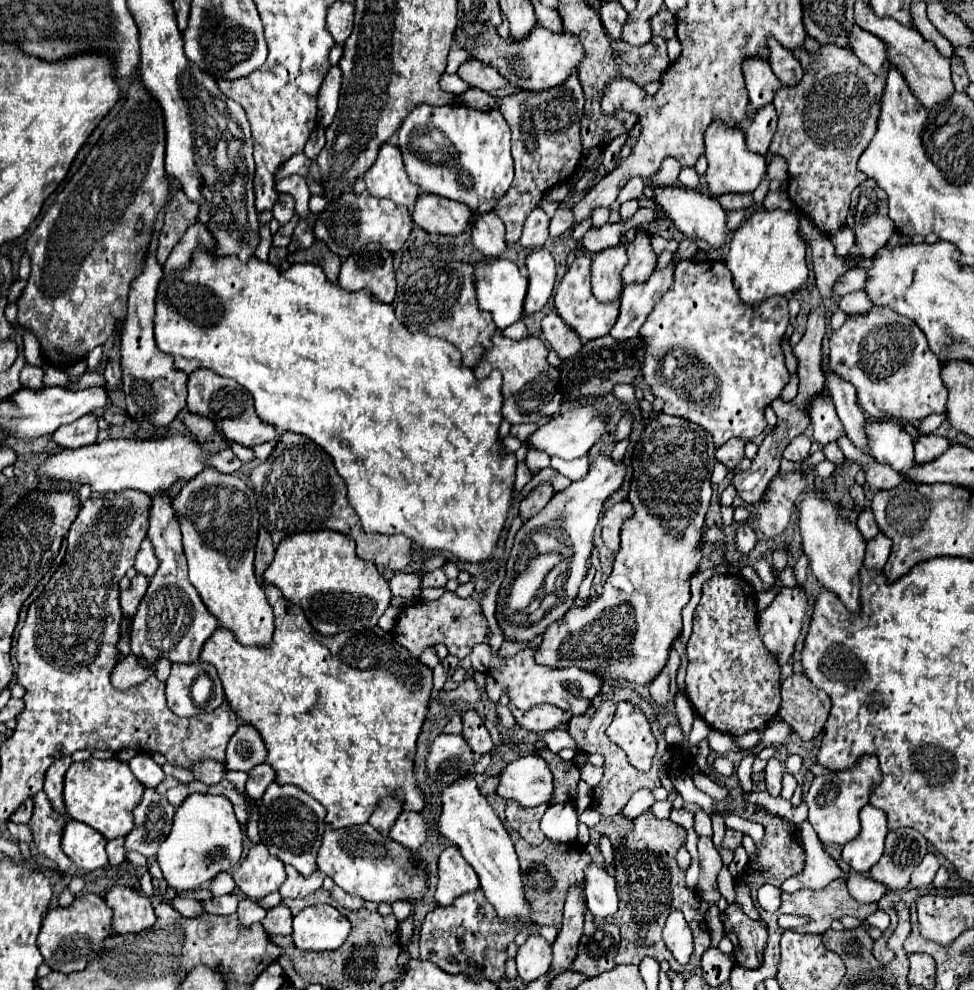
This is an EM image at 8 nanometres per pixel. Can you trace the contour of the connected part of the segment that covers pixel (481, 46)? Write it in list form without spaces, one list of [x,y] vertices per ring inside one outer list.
[[[460,18],[460,24],[454,32],[458,48],[466,50],[472,58],[492,66],[498,70],[502,78],[506,78],[512,86],[522,90],[546,90],[552,86],[558,86],[566,80],[566,76],[576,70],[576,64],[580,64],[584,56],[584,48],[578,40],[578,36],[570,32],[550,32],[540,22],[530,30],[530,34],[522,40],[500,38],[496,28],[482,28],[482,24],[466,24],[464,18]]]

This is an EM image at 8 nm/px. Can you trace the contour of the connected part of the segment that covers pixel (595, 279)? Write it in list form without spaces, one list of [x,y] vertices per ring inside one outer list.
[[[612,246],[592,260],[592,292],[600,302],[610,302],[622,294],[622,278],[620,272],[626,264],[626,248]]]

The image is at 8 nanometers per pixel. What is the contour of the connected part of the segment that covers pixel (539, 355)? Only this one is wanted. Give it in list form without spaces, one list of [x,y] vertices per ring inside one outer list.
[[[502,334],[492,336],[494,348],[484,356],[482,364],[474,374],[478,380],[486,378],[494,368],[502,372],[504,384],[502,384],[502,394],[504,394],[504,406],[502,406],[502,416],[510,424],[530,424],[538,422],[544,416],[554,416],[562,404],[562,392],[560,392],[560,372],[548,364],[546,356],[548,350],[542,344],[540,338],[522,338],[522,340],[510,340]]]

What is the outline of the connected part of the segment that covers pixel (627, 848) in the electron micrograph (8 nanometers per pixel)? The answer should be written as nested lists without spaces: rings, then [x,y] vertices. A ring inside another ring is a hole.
[[[640,814],[634,820],[634,830],[624,838],[624,842],[614,850],[616,858],[616,872],[614,878],[618,882],[618,898],[620,908],[614,916],[604,918],[610,924],[616,924],[620,928],[620,946],[614,956],[616,964],[640,964],[642,958],[654,956],[658,962],[668,960],[670,968],[678,974],[690,974],[694,968],[698,968],[702,954],[710,948],[710,930],[706,926],[704,916],[698,912],[700,898],[694,890],[686,886],[686,870],[680,870],[676,862],[676,854],[680,846],[686,844],[686,830],[670,820],[656,820],[646,818]],[[672,910],[682,910],[686,916],[686,922],[692,928],[694,934],[694,966],[680,966],[674,960],[672,952],[662,942],[662,926],[664,920]],[[638,938],[650,938],[654,946],[636,946],[634,942]]]

